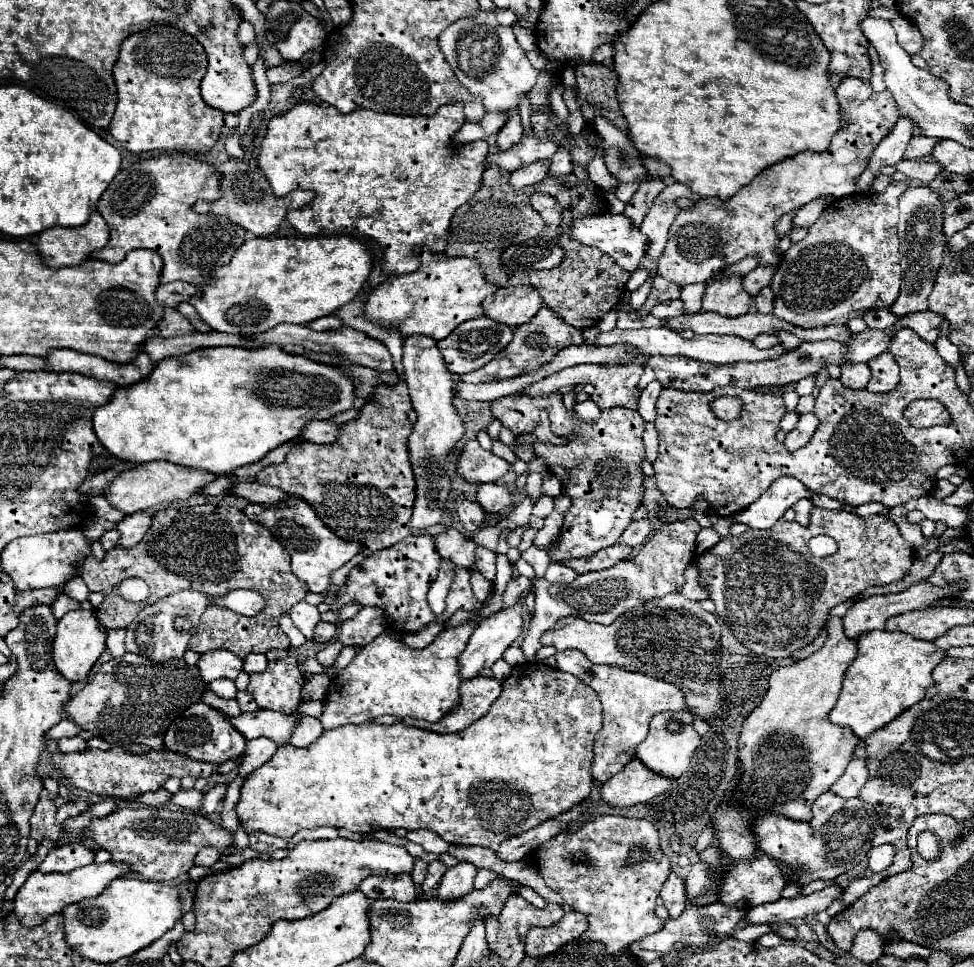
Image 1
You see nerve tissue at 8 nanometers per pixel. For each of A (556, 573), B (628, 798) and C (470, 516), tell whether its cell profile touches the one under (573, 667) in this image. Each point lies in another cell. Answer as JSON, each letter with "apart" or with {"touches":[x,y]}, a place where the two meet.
{"A":"apart","B":{"touches":[618,772]},"C":"apart"}

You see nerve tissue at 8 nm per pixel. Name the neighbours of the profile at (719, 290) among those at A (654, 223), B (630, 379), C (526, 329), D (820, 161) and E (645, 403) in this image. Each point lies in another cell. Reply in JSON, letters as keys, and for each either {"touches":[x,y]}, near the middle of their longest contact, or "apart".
{"A":"apart","B":"apart","C":"apart","D":{"touches":[713,273]},"E":"apart"}

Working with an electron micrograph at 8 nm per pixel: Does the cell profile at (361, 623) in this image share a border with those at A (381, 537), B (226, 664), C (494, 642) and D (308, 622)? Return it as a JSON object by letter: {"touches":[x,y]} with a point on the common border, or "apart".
{"A":"apart","B":"apart","C":"apart","D":"apart"}

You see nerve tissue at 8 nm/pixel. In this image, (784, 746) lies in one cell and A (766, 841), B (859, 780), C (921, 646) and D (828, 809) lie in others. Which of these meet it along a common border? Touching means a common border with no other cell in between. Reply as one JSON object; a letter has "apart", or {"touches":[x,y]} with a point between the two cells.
{"A":{"touches":[770,812]},"B":{"touches":[841,774]},"C":{"touches":[838,696]},"D":{"touches":[814,802]}}

